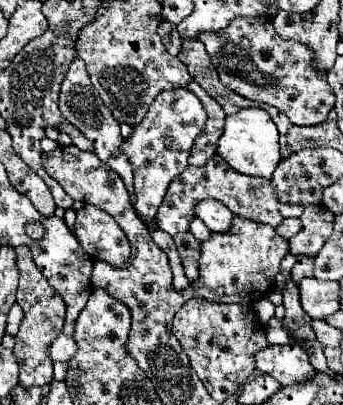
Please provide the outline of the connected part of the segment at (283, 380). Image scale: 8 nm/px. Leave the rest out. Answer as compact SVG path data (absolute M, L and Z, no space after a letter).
M270 345L254 357L256 369L274 377L282 387L308 381L316 375L308 353L300 345Z

